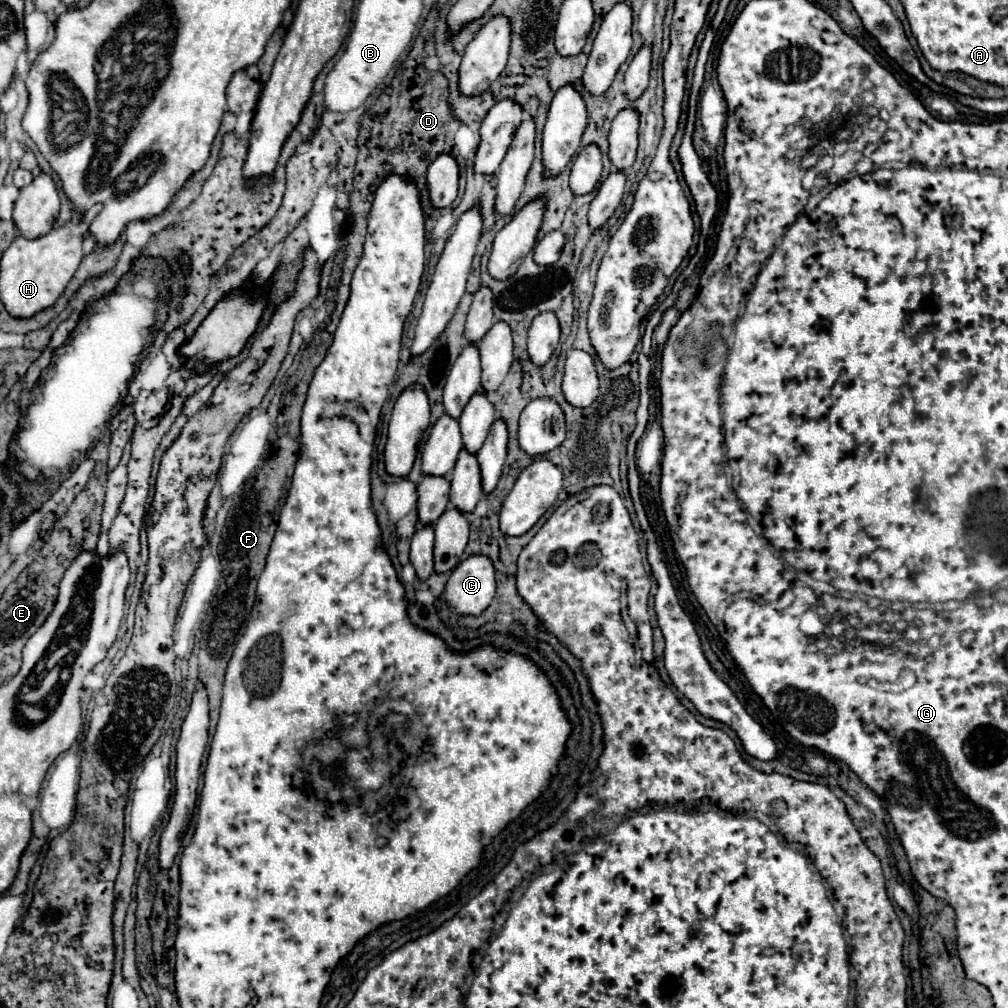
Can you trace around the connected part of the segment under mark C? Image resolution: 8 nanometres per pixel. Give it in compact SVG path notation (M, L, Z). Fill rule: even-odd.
M470 556L450 574L442 600L458 616L480 616L496 594L494 566L486 556Z

